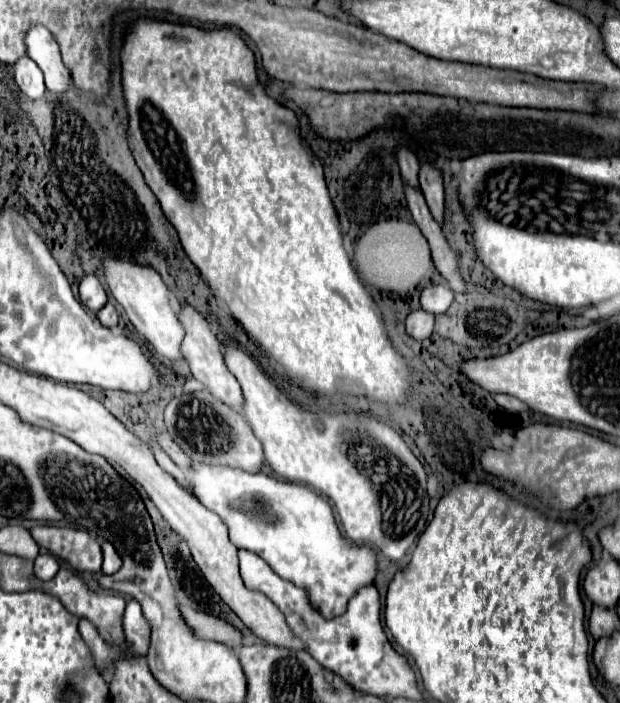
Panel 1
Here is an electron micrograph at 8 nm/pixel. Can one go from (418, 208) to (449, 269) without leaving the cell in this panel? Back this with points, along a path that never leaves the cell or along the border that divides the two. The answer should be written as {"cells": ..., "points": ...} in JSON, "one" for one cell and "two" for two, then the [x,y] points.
{"cells":"one","points":[[419,221],[448,265]]}

